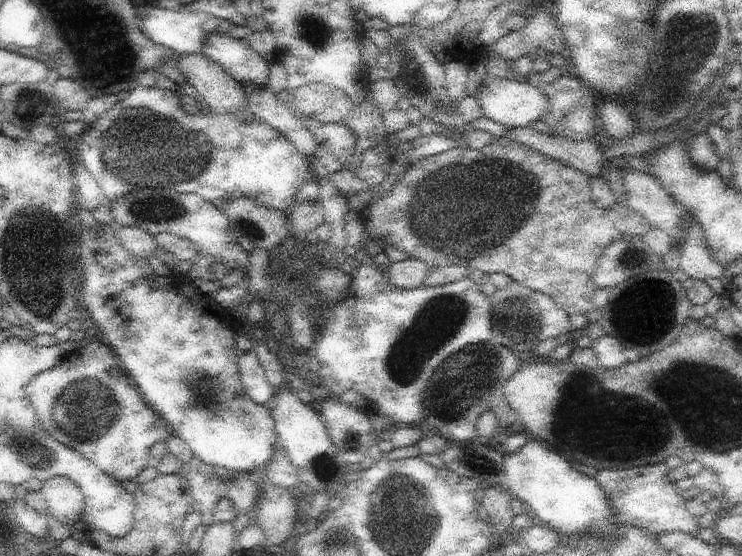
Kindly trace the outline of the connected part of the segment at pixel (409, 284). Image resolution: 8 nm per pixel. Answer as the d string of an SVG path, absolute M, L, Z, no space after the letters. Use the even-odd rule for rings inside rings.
M409 256L402 262L390 263L389 266L385 267L385 270L388 280L394 286L413 290L418 288L428 278L428 272L430 272L431 267L424 260L418 260L418 258Z

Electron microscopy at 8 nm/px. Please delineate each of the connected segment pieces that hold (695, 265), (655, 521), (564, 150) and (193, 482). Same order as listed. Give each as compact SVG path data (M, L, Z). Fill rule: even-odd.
M690 219L689 227L690 237L682 245L680 269L688 275L689 278L704 280L708 278L722 278L726 271L724 266L720 266L714 256L710 254L706 246L706 238L702 234L700 224Z
M661 464L633 467L630 469L604 469L596 474L604 494L614 506L614 514L618 512L618 522L632 525L640 529L646 528L652 534L664 535L670 532L682 532L698 536L703 528L701 519L693 511L689 502L680 495L677 484L668 476L668 466Z
M518 127L510 130L510 138L530 146L554 160L564 162L591 178L603 178L604 162L611 162L604 156L604 150L592 140L574 141L567 137L542 134L532 127Z
M193 456L188 462L186 480L190 484L196 506L202 514L201 523L210 526L214 523L214 510L218 502L226 496L226 482L222 480L222 473L210 464L204 464L200 458Z

